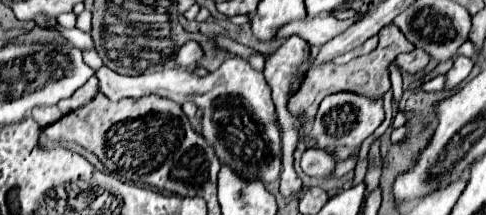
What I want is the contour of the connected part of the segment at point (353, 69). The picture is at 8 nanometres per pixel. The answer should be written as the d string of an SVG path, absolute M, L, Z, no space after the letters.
M385 26L379 34L379 46L375 52L367 54L367 56L359 56L355 60L351 60L349 64L343 64L343 66L337 66L333 62L327 62L327 64L317 64L317 66L311 66L311 70L307 72L307 78L303 80L299 92L295 96L289 98L287 102L287 110L293 114L293 116L305 116L305 122L303 126L309 126L317 114L317 108L319 108L319 102L329 96L329 94L335 94L335 92L353 92L353 94L359 94L359 96L365 96L365 98L381 98L385 92L391 89L391 81L389 72L387 72L387 66L401 54L401 52L411 52L415 46L411 46L411 42L407 42L407 38L403 38L401 30L395 28L395 26Z

